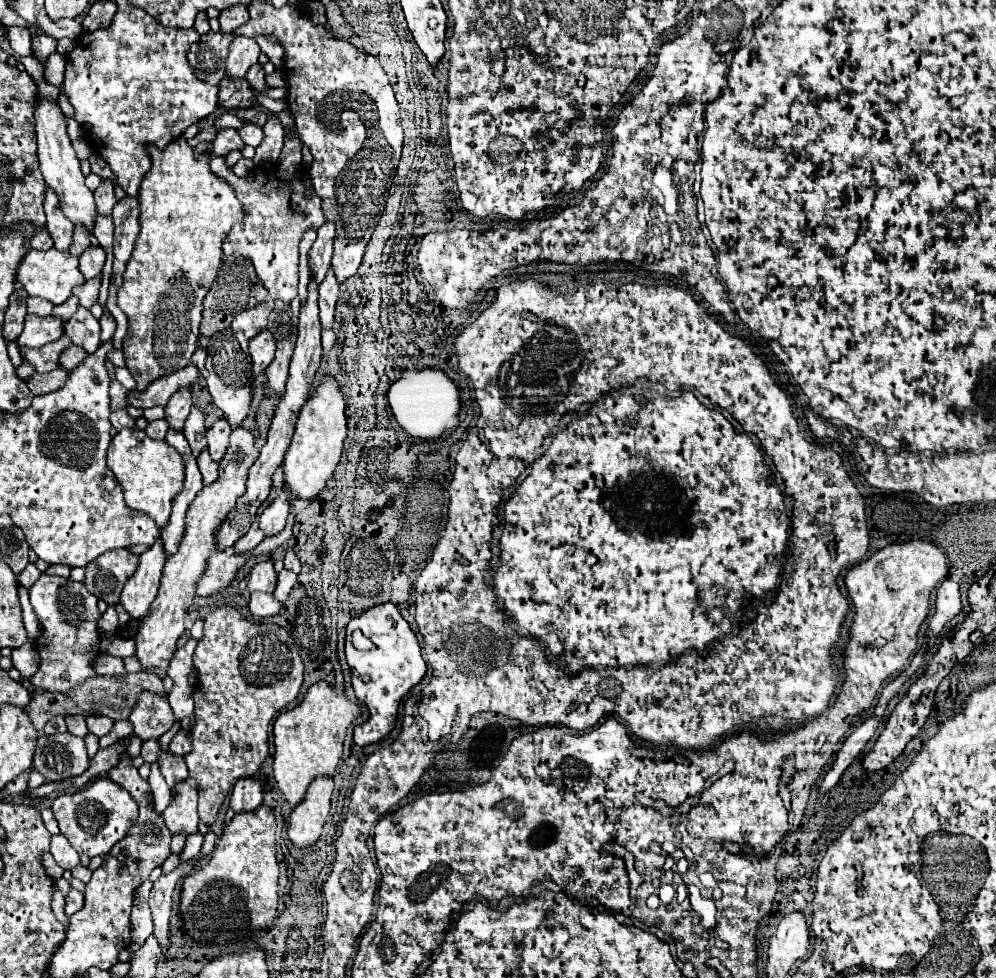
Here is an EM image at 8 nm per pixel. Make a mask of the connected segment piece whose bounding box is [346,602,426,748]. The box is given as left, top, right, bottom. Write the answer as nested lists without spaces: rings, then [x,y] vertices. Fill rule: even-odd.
[[[390,602],[362,612],[358,618],[352,618],[348,626],[350,626],[348,634],[352,634],[358,628],[364,634],[368,634],[368,638],[376,646],[376,650],[356,650],[350,642],[350,636],[346,638],[346,658],[352,670],[352,686],[354,686],[356,698],[362,700],[370,710],[370,718],[364,724],[354,728],[354,742],[360,748],[364,748],[364,746],[382,742],[394,730],[396,718],[398,718],[398,704],[424,678],[426,664],[422,658],[416,634],[412,632],[408,622],[402,618],[398,608]],[[358,676],[370,676],[370,682],[366,684]]]

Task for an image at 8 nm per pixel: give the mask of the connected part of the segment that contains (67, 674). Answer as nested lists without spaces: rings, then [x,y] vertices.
[[[42,574],[30,588],[30,602],[42,626],[42,636],[36,642],[42,662],[30,682],[40,690],[68,692],[76,684],[94,676],[92,660],[100,654],[100,636],[96,630],[100,612],[96,608],[96,596],[80,582]]]

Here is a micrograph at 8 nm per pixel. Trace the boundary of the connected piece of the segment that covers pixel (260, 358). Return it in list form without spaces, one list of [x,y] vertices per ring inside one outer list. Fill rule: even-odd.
[[[264,330],[254,340],[250,340],[250,358],[256,376],[270,366],[270,362],[274,360],[274,352],[276,352],[276,340],[272,338],[270,330]]]

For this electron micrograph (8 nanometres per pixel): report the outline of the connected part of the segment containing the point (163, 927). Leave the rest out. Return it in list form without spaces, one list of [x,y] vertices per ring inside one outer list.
[[[192,860],[182,862],[176,870],[162,874],[152,890],[150,890],[150,910],[154,916],[154,934],[158,936],[160,944],[168,942],[168,928],[170,928],[170,912],[172,912],[172,892],[176,884],[194,870]]]

